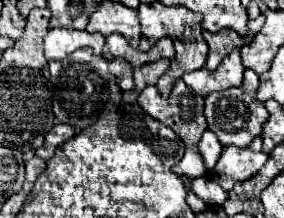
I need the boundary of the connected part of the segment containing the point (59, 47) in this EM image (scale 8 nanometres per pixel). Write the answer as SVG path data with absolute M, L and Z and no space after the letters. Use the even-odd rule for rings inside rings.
M56 27L56 29L50 29L48 35L44 37L44 55L48 61L62 61L80 47L92 47L92 51L100 55L104 43L106 39L100 37L100 33Z

